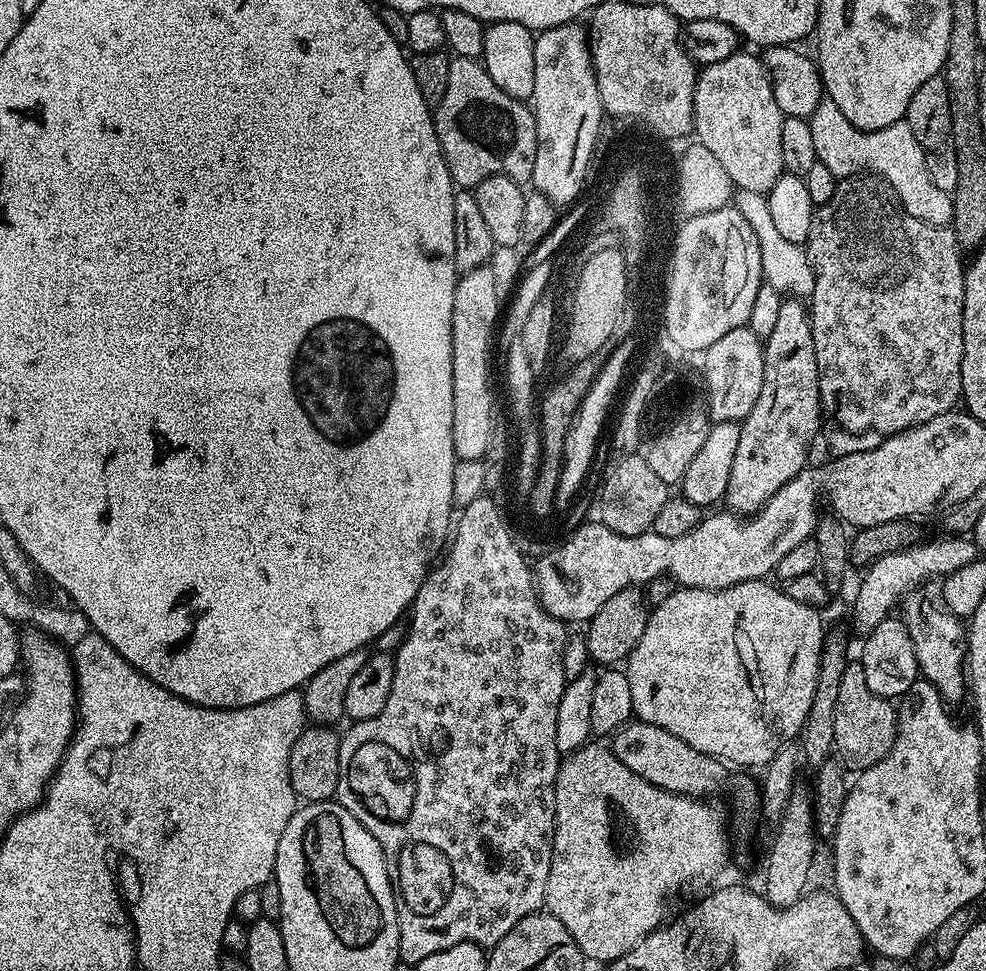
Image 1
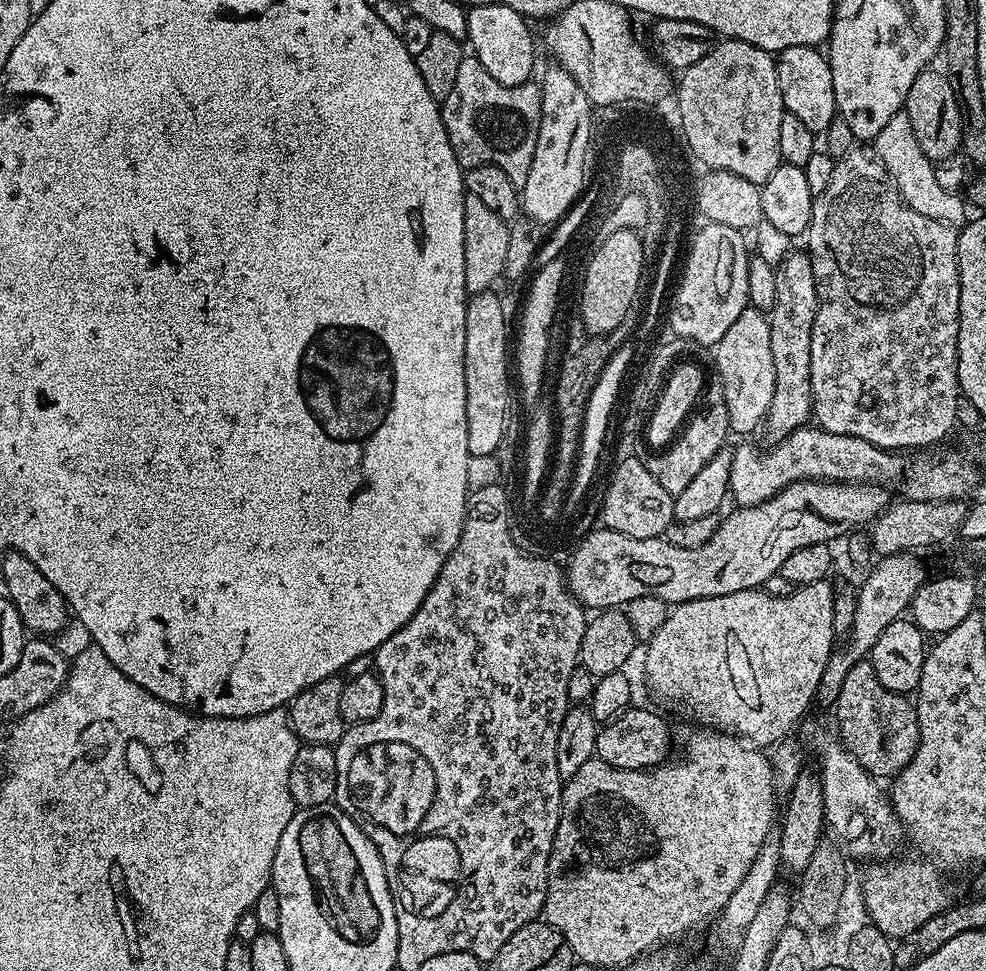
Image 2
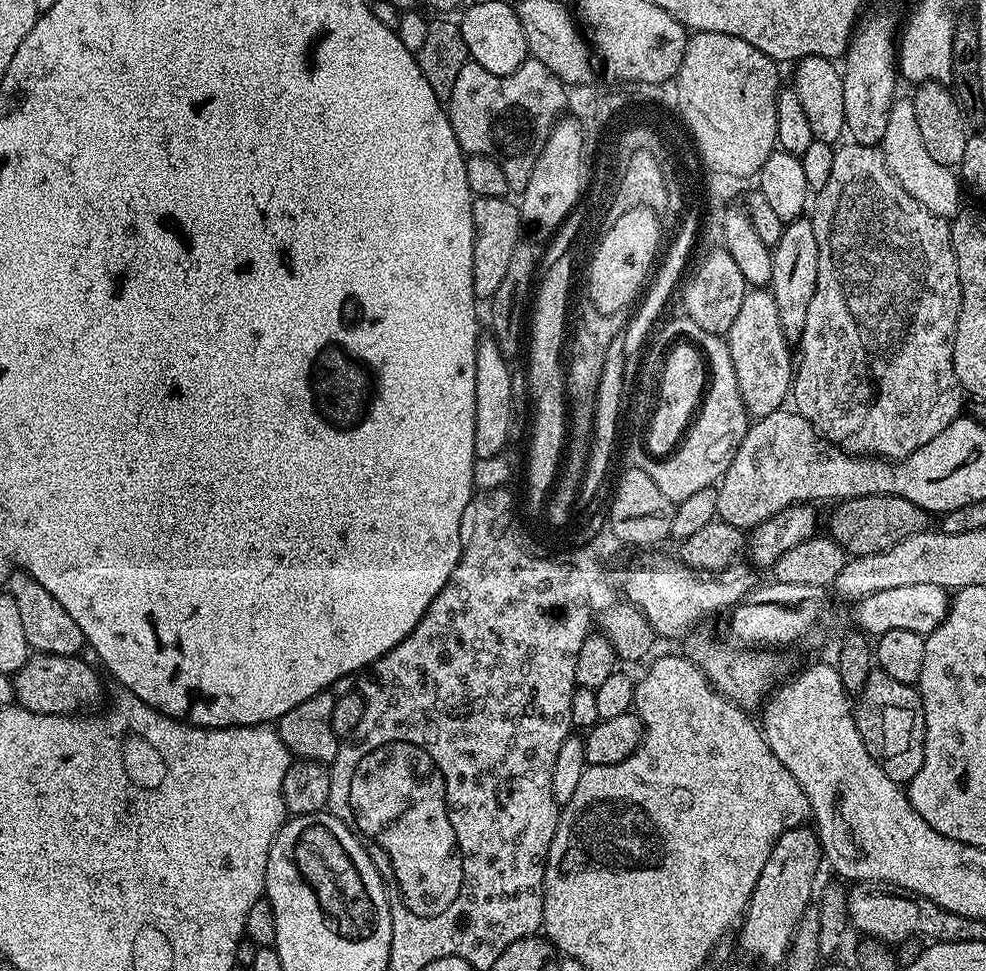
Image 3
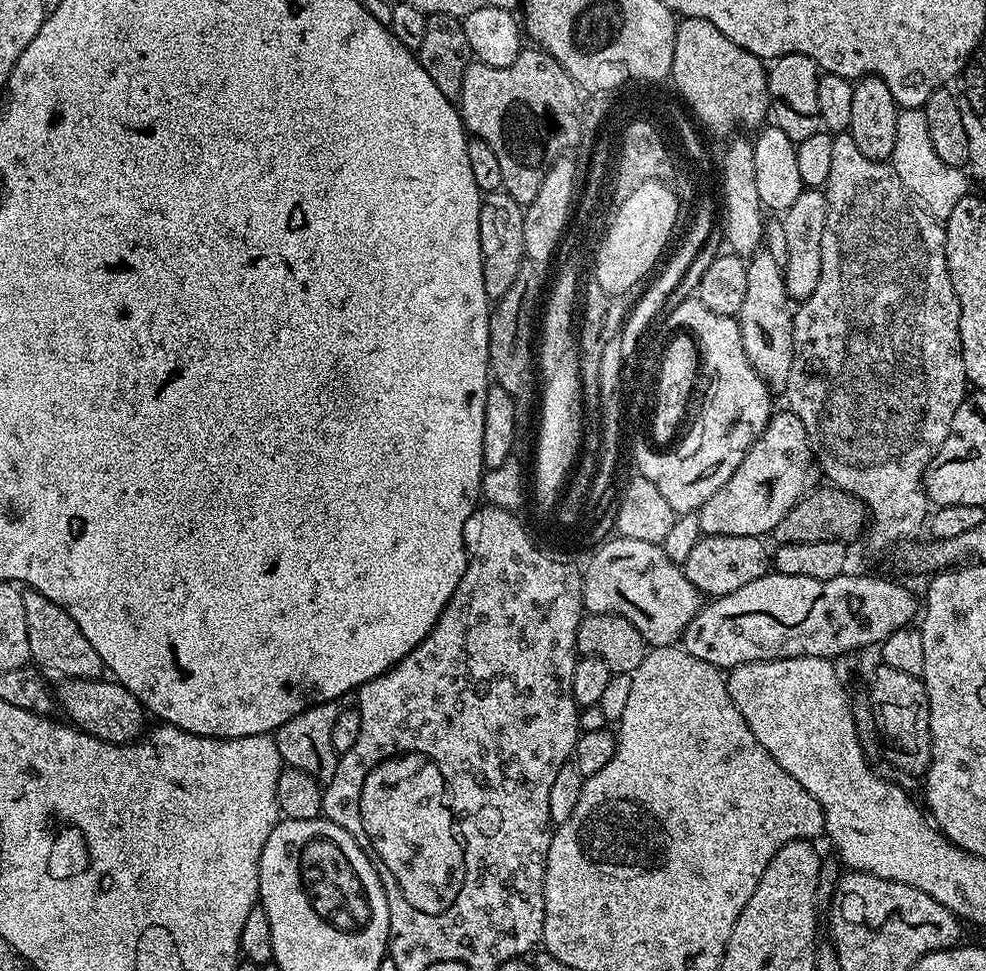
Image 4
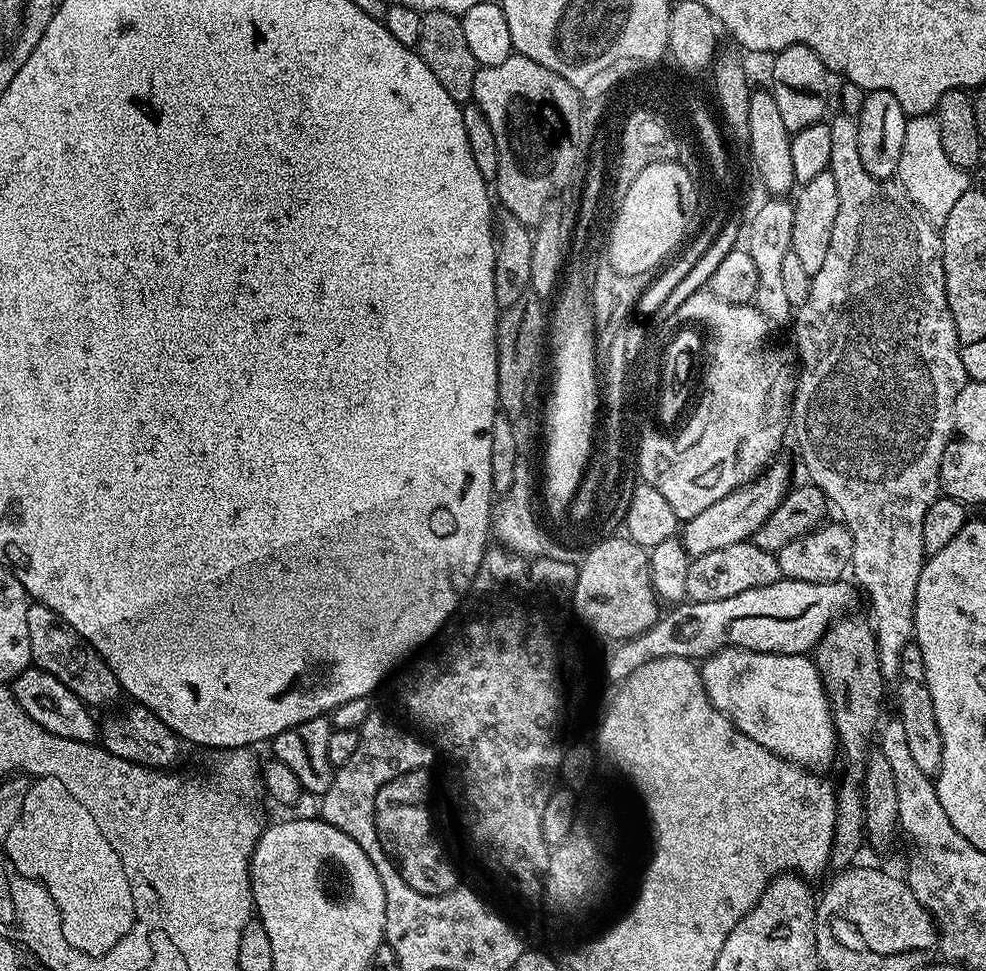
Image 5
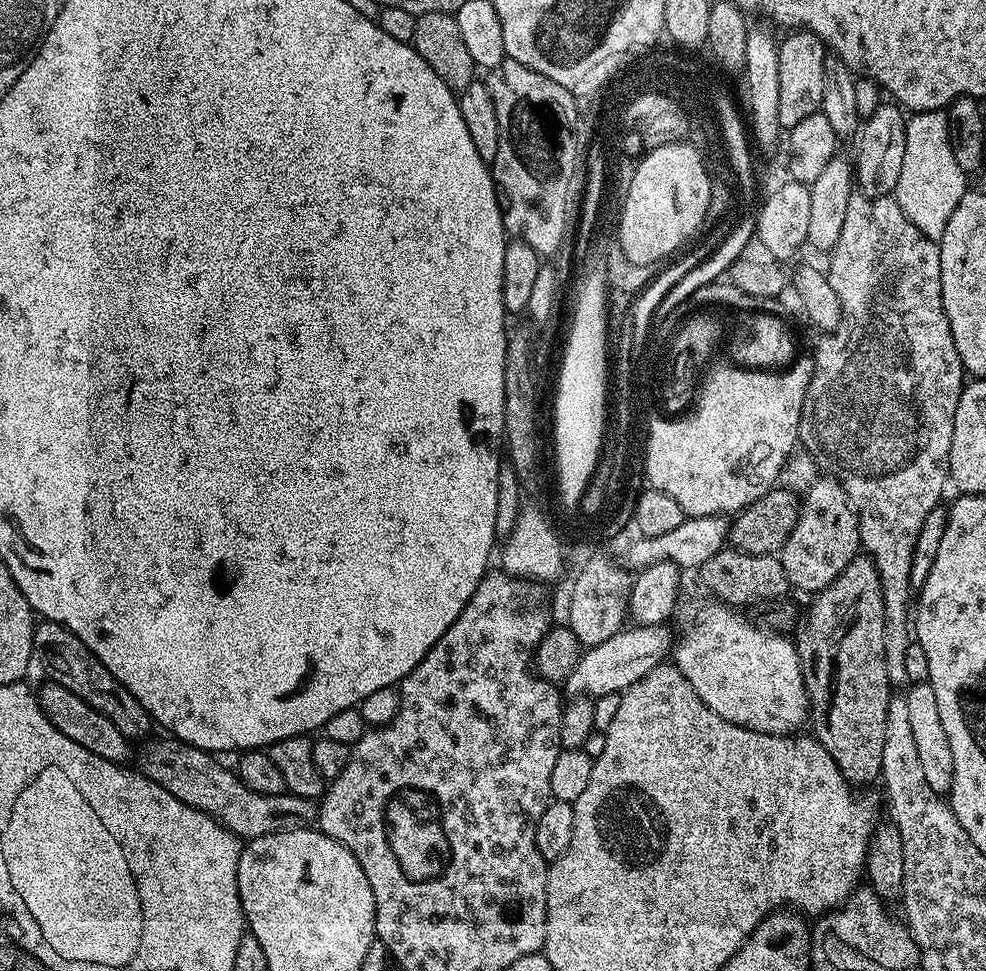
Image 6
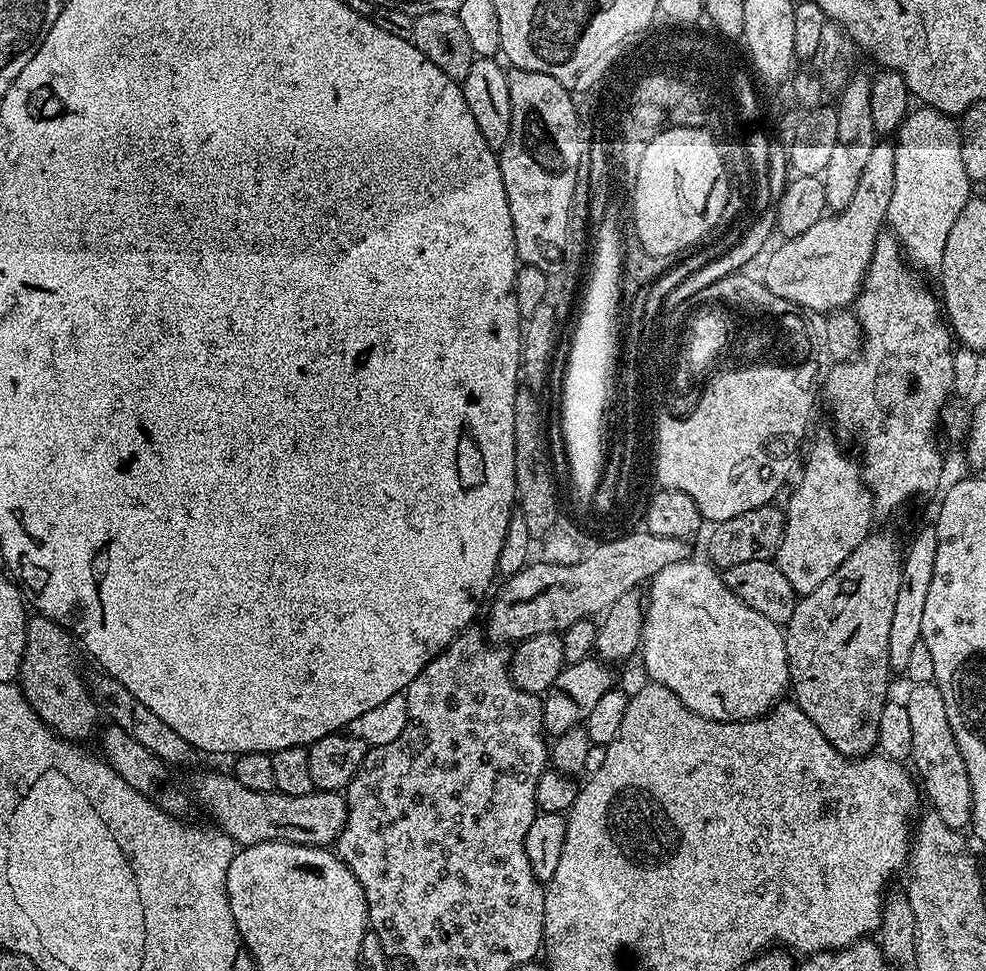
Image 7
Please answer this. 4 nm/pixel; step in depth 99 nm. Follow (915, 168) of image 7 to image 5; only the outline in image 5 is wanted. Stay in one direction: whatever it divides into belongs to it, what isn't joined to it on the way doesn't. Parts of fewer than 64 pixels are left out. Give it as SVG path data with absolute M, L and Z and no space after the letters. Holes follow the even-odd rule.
M935 115L913 116L906 122L906 139L902 142L902 158L898 158L895 179L932 224L943 226L946 218L950 218L950 210L954 210L958 198L969 190L968 176L965 169L954 166L954 162L946 158L946 150L942 150L942 130L938 130Z

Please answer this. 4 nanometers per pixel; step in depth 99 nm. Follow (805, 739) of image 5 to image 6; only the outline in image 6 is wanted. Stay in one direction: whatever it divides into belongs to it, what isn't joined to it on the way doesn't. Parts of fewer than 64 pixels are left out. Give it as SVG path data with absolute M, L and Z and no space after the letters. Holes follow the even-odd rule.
M708 602L712 604L704 604L692 616L692 625L688 628L688 633L684 637L679 637L678 643L674 648L674 663L677 670L686 678L686 682L690 682L690 686L694 686L694 694L698 694L698 698L702 698L702 702L706 702L706 706L710 706L710 710L714 710L714 714L718 714L722 718L726 718L726 722L734 722L743 728L749 728L755 732L762 734L774 734L775 736L786 736L796 734L801 731L800 728L809 723L809 705L806 686L803 682L803 668L800 665L799 654L796 653L795 643L791 639L788 640L787 635L773 634L767 627L755 628L750 621L744 617L743 611L737 610L735 607L721 604L719 602Z

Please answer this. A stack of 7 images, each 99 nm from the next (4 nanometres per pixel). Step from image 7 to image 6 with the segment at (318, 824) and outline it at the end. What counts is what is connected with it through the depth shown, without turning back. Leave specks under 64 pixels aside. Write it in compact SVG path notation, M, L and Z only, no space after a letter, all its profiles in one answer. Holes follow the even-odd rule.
M175 738L164 739L168 740L147 741L149 744L140 752L139 771L170 794L174 794L178 802L186 802L186 806L213 816L223 828L230 829L235 836L249 841L262 838L266 834L307 828L317 819L317 805L304 796L293 796L288 792L277 796L251 792L231 767L227 768L216 761L219 759L213 753L203 752L202 749L184 744Z

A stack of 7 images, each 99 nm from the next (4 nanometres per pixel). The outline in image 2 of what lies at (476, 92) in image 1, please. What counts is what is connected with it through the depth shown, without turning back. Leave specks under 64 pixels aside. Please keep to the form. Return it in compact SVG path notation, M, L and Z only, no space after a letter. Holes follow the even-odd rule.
M468 54L462 66L458 66L454 90L446 94L440 113L454 158L458 158L461 168L493 164L510 174L510 182L514 182L516 189L524 189L530 162L534 162L534 146L538 146L538 126L542 118L539 83L502 86L490 78L486 66L482 66L476 56Z

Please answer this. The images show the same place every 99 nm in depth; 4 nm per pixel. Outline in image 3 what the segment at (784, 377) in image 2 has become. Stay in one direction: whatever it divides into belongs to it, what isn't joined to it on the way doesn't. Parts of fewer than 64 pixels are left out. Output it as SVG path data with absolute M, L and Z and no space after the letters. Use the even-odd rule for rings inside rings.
M808 218L789 220L784 224L784 232L776 246L772 248L772 282L770 285L774 303L778 306L778 322L782 326L785 340L799 342L802 338L802 330L806 326L806 310L810 310L810 298L814 298L814 290L817 286L818 238L814 238L814 226Z

